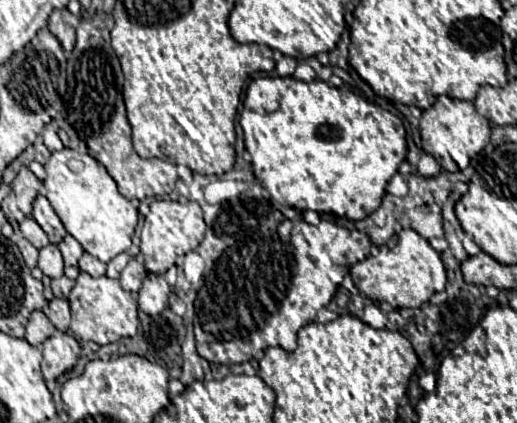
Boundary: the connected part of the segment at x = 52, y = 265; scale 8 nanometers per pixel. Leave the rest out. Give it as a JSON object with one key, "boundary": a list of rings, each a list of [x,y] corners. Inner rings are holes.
{"boundary":[[[49,244],[49,246],[41,248],[39,250],[39,264],[37,266],[49,278],[61,278],[63,276],[63,258],[61,258],[59,248],[55,244]]]}

